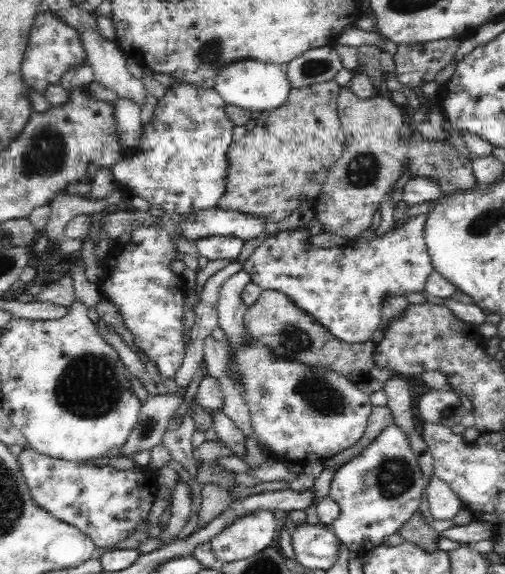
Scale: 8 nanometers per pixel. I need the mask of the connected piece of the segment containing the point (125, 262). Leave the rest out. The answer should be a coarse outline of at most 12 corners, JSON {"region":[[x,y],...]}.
{"region":[[140,226],[97,283],[164,379],[182,365],[182,274],[170,231]]}

